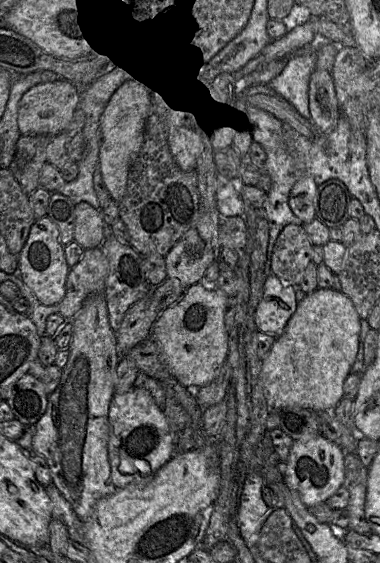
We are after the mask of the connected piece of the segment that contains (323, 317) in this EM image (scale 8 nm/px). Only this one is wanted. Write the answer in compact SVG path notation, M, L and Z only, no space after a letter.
M317 289L297 306L283 334L276 338L269 354L261 361L260 380L270 411L301 407L316 413L334 409L343 398L343 385L360 347L361 319L348 297L331 289Z

